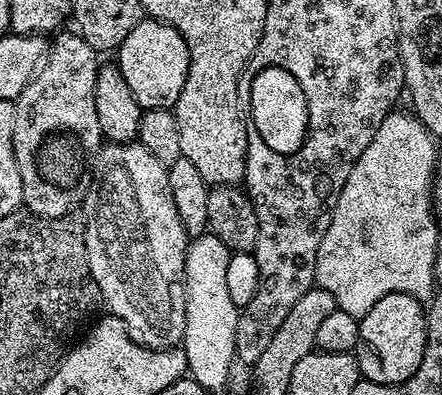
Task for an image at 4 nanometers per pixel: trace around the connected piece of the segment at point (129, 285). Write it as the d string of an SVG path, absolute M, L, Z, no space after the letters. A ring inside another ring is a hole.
M112 141L100 145L94 155L93 182L94 178L95 190L88 189L82 203L87 213L87 226L82 227L82 232L87 263L98 297L111 309L108 311L114 317L124 322L137 344L148 346L151 350L178 347L185 332L187 292L183 269L189 235L185 232L185 224L181 224L181 216L177 216L173 192L169 192L167 166L138 141Z

